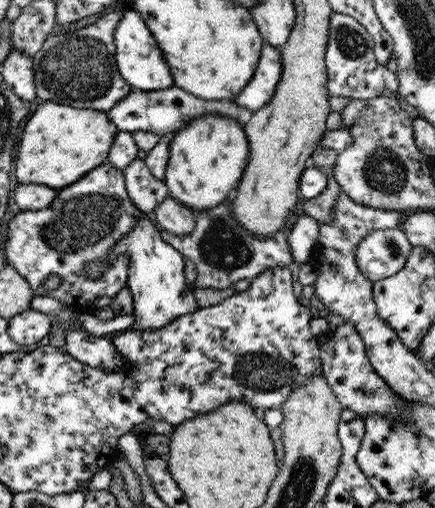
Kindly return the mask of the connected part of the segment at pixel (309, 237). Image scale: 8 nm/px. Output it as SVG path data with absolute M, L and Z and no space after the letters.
M308 214L301 215L288 237L293 262L298 265L308 263L317 247L318 235L320 235L320 223Z

